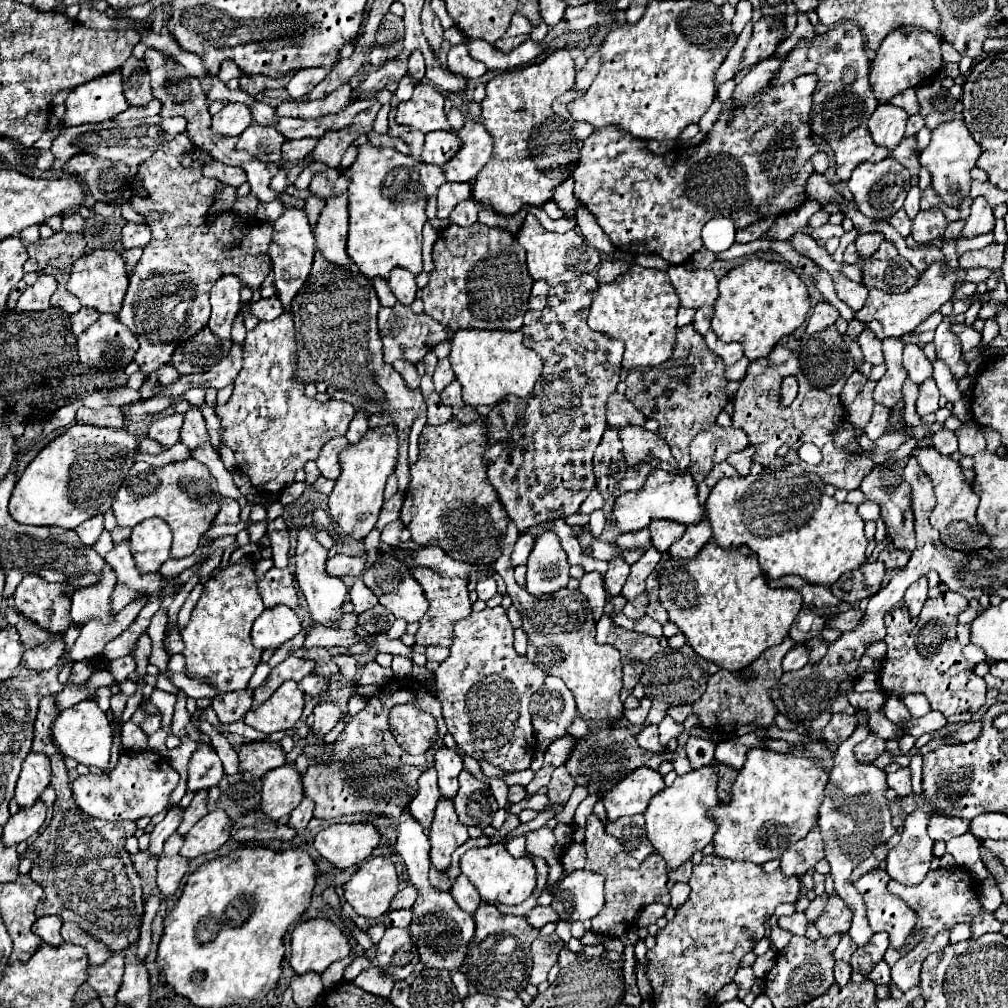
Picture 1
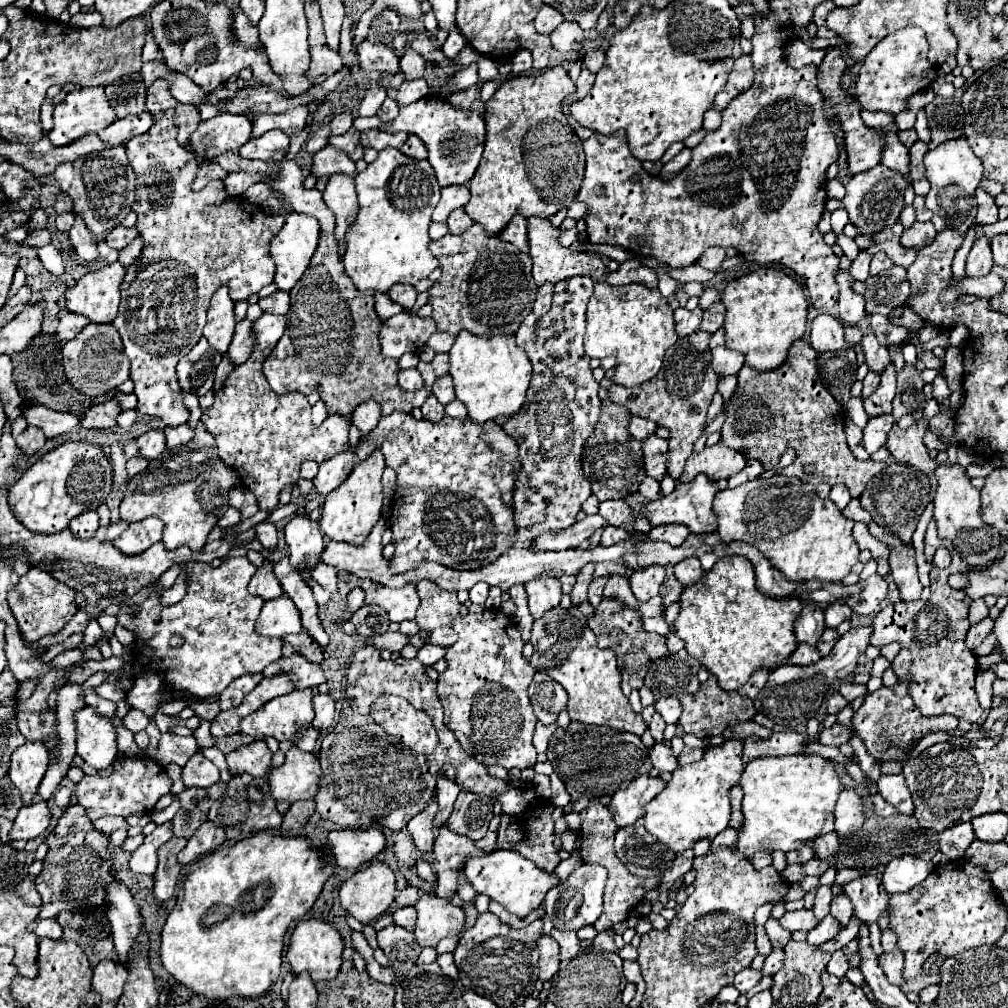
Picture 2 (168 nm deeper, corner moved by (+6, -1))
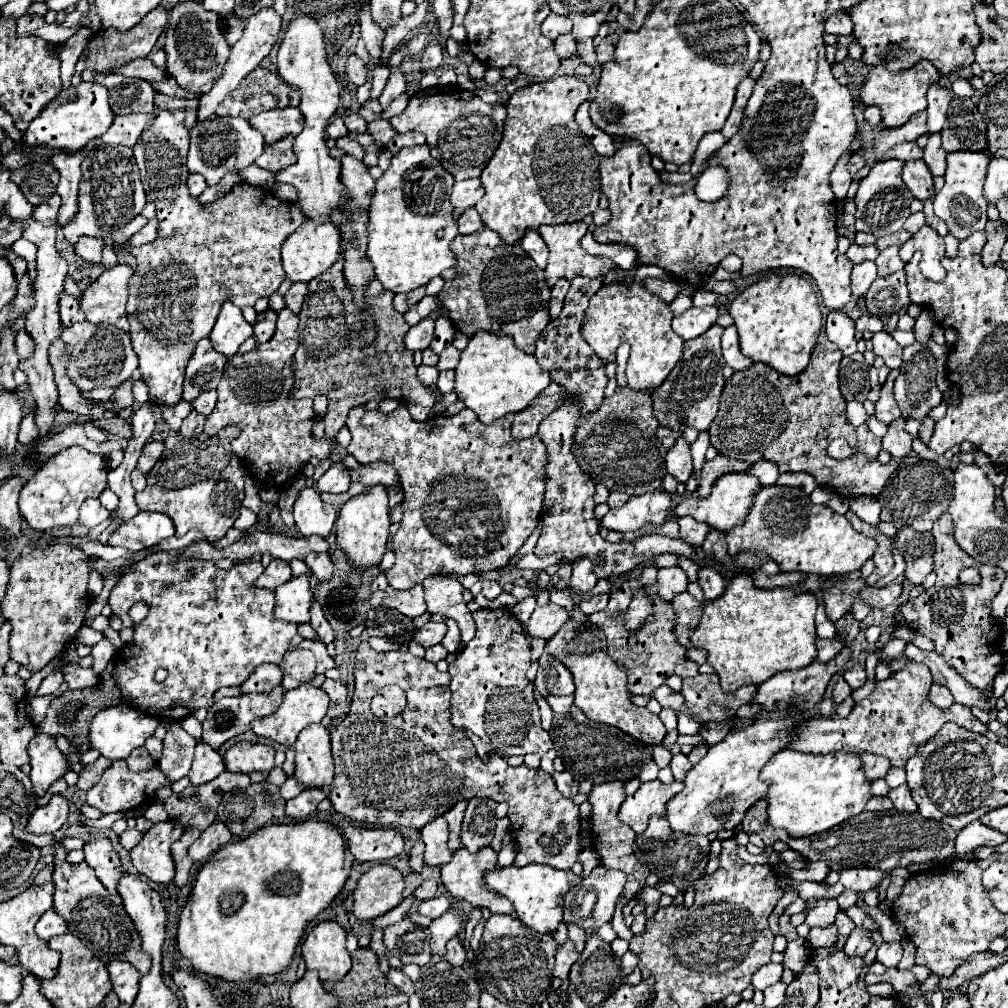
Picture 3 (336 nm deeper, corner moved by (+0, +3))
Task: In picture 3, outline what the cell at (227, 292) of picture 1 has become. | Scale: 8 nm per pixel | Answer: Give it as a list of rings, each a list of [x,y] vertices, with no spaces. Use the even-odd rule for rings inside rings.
[[[225,302],[221,312],[219,312],[219,318],[215,322],[215,328],[209,336],[211,340],[211,346],[231,358],[237,354],[239,346],[253,334],[253,326],[243,318],[241,310],[237,306],[233,306],[231,302]]]

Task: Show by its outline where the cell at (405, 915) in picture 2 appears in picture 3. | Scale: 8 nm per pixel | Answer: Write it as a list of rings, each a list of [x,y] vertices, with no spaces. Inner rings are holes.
[[[443,894],[443,896],[437,896],[437,898],[421,902],[419,904],[419,914],[427,916],[427,918],[439,918],[451,906],[453,906],[453,898],[447,896],[447,894]]]

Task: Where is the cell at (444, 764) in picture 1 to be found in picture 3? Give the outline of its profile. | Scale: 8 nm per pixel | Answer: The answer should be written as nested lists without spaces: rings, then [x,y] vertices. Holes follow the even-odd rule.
[[[459,802],[445,814],[445,820],[449,822],[449,850],[451,852],[461,848],[461,824],[465,816],[465,806],[467,802]]]

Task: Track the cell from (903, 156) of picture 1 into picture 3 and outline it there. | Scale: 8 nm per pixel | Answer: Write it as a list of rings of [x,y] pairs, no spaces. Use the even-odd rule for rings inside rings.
[[[931,134],[929,142],[925,146],[923,160],[929,166],[933,176],[943,176],[945,174],[945,168],[947,168],[945,158],[947,158],[947,152],[943,152],[943,148],[941,148],[941,134]]]

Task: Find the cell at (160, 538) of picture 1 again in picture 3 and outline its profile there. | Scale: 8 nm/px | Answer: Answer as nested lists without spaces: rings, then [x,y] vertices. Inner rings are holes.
[[[139,512],[109,536],[109,546],[123,546],[129,552],[139,552],[173,534],[175,528],[171,520],[161,512]]]

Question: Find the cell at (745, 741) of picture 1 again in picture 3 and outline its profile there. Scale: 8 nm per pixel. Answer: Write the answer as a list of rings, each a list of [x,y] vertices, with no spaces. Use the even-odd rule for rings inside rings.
[[[909,662],[899,672],[893,672],[891,678],[877,682],[875,690],[861,700],[847,718],[811,718],[807,724],[795,728],[793,742],[789,748],[809,754],[829,754],[829,752],[869,752],[879,754],[891,760],[893,766],[905,766],[907,760],[915,754],[917,746],[931,740],[945,722],[957,722],[959,726],[973,730],[977,734],[987,732],[987,724],[979,722],[967,706],[953,704],[947,710],[935,708],[927,700],[927,690],[931,688],[933,678],[925,664]]]

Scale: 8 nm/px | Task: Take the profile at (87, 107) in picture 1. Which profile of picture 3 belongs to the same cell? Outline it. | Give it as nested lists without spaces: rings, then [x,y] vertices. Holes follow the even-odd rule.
[[[81,82],[77,88],[63,90],[43,114],[39,114],[29,128],[21,136],[21,144],[25,146],[47,146],[47,148],[63,148],[67,152],[81,150],[91,138],[103,136],[113,122],[113,110],[109,108],[109,90],[97,82]]]

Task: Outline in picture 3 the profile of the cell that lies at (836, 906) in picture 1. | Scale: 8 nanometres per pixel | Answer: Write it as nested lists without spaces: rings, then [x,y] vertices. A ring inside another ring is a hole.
[[[827,926],[827,928],[811,928],[809,932],[809,944],[813,948],[831,948],[837,942],[837,926]]]

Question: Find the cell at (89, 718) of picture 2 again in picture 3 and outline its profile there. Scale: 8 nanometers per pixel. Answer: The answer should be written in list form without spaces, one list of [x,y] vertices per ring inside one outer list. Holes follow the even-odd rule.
[[[111,706],[111,708],[105,708],[101,710],[93,722],[91,722],[91,746],[95,750],[101,752],[101,756],[109,758],[109,760],[125,760],[129,758],[131,750],[139,748],[145,744],[145,740],[149,736],[155,734],[155,728],[159,726],[161,722],[153,716],[147,716],[135,708],[129,708],[129,706]]]

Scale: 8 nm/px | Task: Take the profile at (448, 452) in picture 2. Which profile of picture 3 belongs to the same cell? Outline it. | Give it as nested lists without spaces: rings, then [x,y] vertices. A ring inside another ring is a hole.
[[[403,404],[389,414],[355,406],[349,412],[347,428],[353,436],[347,452],[359,464],[387,462],[399,476],[403,492],[403,520],[401,528],[393,536],[397,562],[385,572],[391,588],[409,590],[435,574],[483,574],[505,568],[537,526],[547,482],[547,448],[537,434],[523,440],[513,438],[509,418],[495,420],[495,424],[485,426],[479,422],[475,412],[465,408],[457,416],[435,416],[425,422],[417,422]]]

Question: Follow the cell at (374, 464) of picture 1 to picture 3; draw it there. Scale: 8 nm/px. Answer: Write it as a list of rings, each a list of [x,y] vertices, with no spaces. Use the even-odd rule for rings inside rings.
[[[371,486],[365,494],[347,500],[339,512],[335,528],[337,528],[337,548],[347,556],[351,568],[369,570],[373,566],[379,566],[383,554],[387,552],[385,544],[389,540],[389,528],[391,528],[385,488]]]

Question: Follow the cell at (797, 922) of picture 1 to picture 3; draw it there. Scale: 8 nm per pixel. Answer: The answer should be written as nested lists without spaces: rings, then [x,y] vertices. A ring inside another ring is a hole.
[[[817,900],[815,908],[807,910],[807,924],[809,926],[821,926],[827,928],[835,922],[835,916],[839,912],[839,904],[837,900]]]

